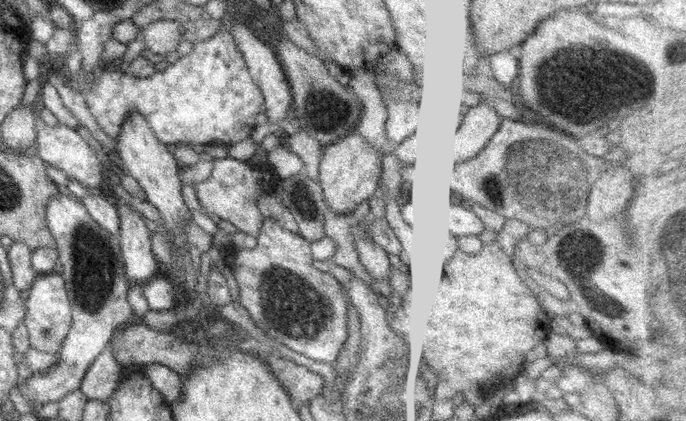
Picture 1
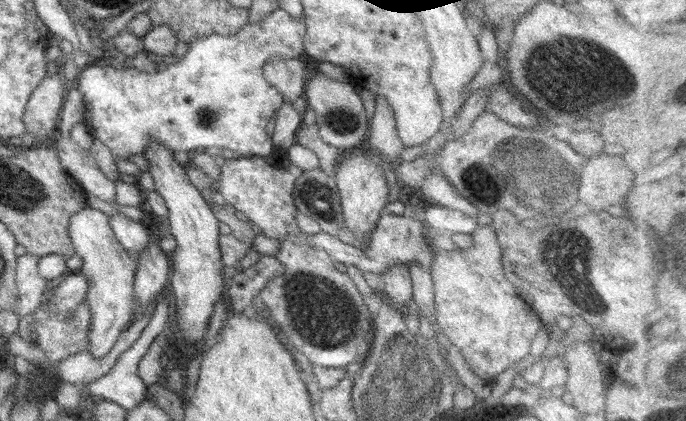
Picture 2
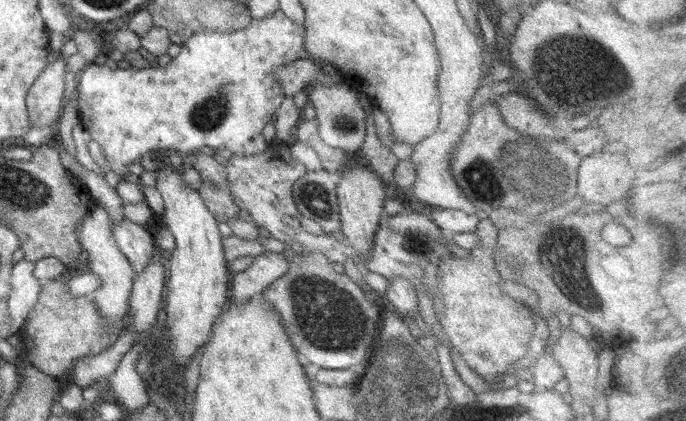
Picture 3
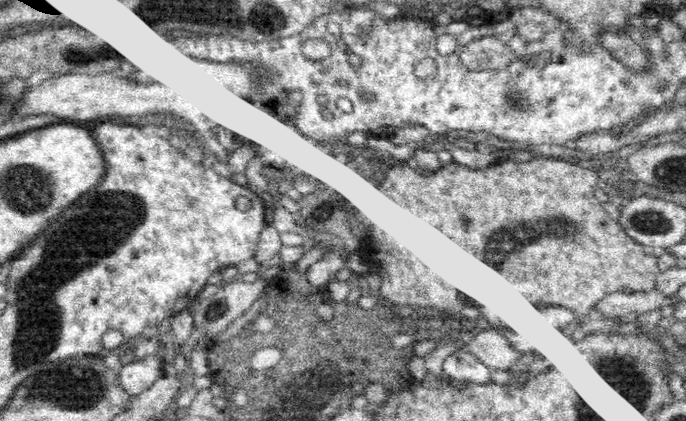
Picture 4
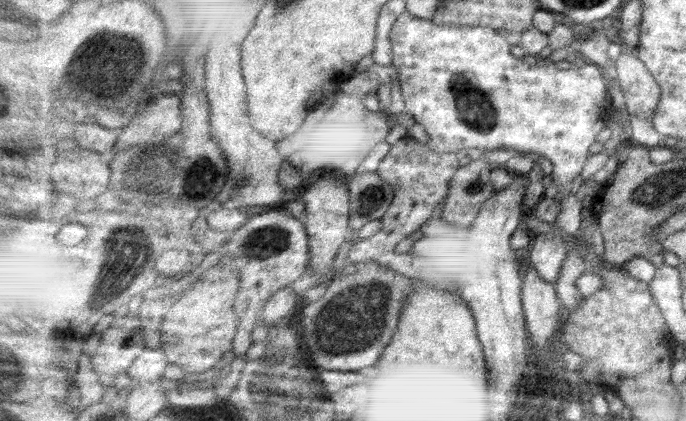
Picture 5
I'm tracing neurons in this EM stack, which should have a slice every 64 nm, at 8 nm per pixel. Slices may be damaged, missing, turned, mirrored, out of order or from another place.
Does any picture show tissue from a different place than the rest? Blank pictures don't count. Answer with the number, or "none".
4

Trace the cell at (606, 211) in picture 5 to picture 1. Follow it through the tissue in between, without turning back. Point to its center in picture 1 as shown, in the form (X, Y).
(7, 189)

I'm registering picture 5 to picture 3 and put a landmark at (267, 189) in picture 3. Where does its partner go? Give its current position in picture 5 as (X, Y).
(418, 189)

